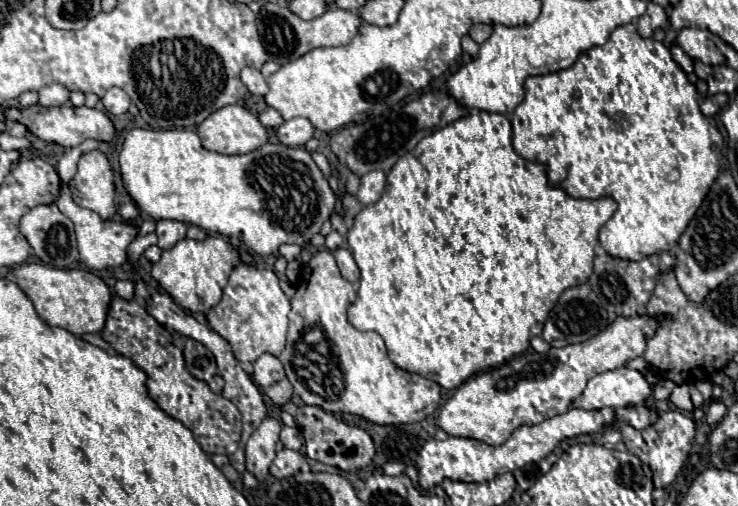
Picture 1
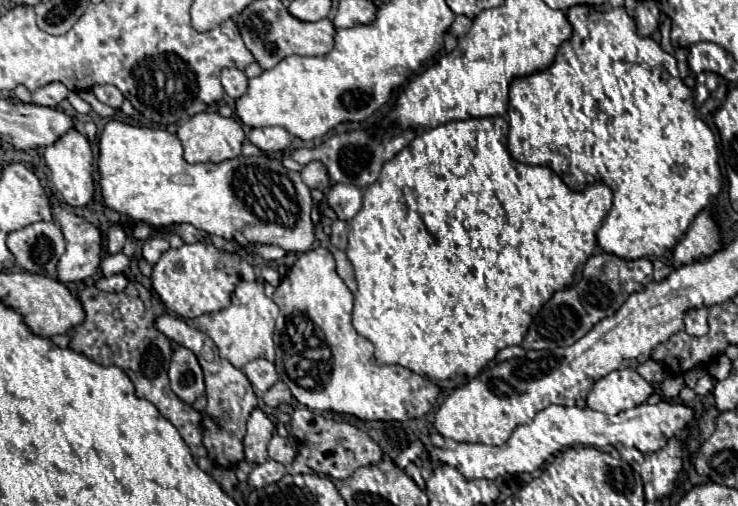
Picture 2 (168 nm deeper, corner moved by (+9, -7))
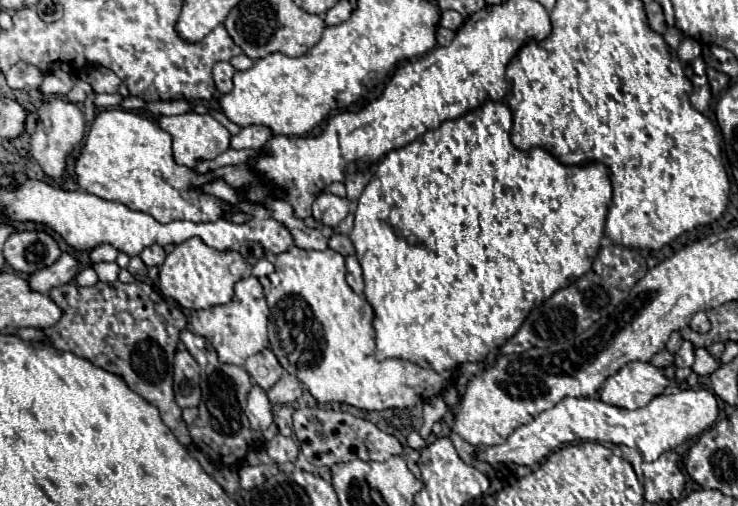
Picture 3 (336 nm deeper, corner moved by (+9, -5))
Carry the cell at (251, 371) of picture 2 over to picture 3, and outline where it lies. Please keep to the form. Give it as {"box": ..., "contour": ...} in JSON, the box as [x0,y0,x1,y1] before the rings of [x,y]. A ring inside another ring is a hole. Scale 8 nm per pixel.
{"box":[245,348,283,390],"contour":[[[263,348],[259,354],[253,354],[251,358],[247,358],[245,370],[253,378],[253,382],[259,384],[263,390],[269,390],[283,374],[279,360],[269,348]]]}

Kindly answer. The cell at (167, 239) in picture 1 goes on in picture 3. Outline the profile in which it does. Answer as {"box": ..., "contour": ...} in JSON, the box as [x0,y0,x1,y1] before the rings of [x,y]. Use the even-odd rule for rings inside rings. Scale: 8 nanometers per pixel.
{"box":[141,244,165,266],"contour":[[[153,244],[141,252],[141,260],[145,262],[145,266],[161,266],[165,260],[165,250],[161,246]]]}

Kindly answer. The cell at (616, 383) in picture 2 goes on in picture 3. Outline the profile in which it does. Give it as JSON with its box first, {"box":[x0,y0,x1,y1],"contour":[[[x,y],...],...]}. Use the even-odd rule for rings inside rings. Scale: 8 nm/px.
{"box":[601,362,671,410],"contour":[[[629,362],[615,376],[607,378],[601,388],[601,400],[619,408],[635,410],[647,406],[655,396],[663,394],[671,380],[661,368],[649,362]]]}

